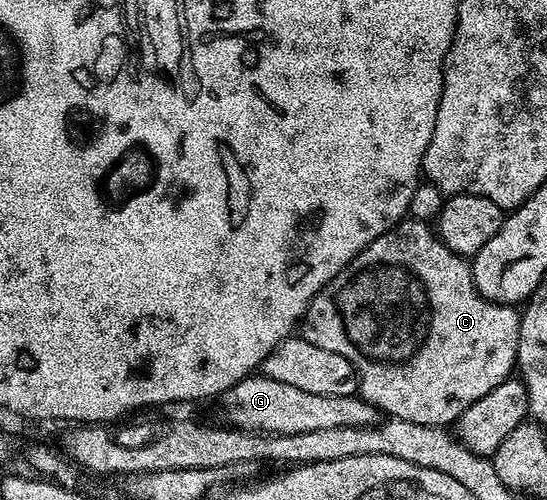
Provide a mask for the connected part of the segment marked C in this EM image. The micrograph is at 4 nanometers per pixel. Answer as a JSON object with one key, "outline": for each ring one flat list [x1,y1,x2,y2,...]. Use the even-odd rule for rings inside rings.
{"outline":[[403,219,400,224,392,226,384,235,372,239,360,255,356,255,342,270,328,282,312,298,306,308,306,315,300,329,308,343,316,343,316,347,324,347,324,351,336,351,336,355,344,355,358,372,358,393,370,405,375,405,379,414,387,418,404,419,408,423,450,427,457,422,460,414,476,399,484,399,492,387,500,387,500,383,511,380,518,364,518,336,520,335,520,313,513,305,501,305,489,301,479,295,470,270,471,262,453,251,442,242,437,232,425,221]]}

